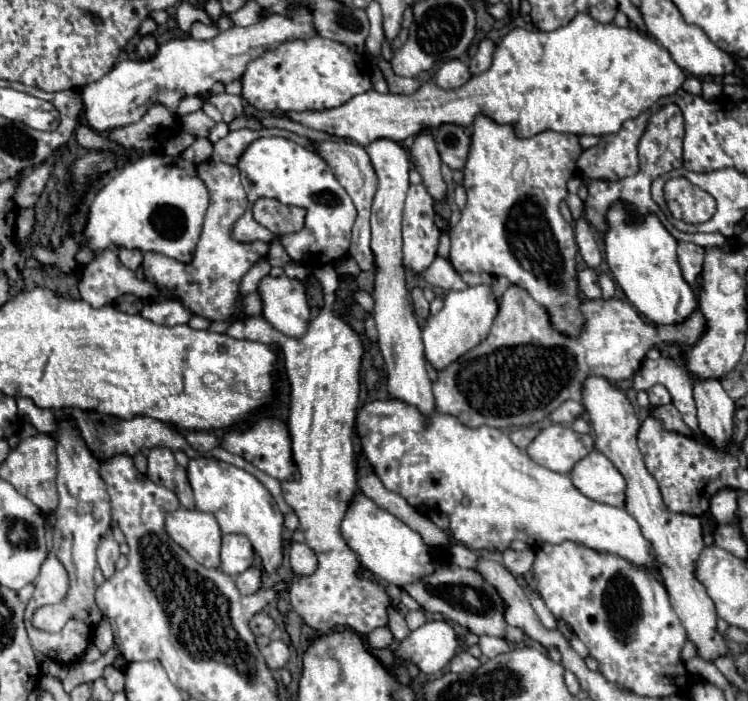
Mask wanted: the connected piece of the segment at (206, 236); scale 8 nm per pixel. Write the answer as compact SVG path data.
M207 160L197 166L197 172L199 172L201 180L207 184L211 202L209 202L209 210L205 214L205 224L203 224L203 232L197 242L195 254L193 254L191 262L185 264L185 262L169 258L169 256L163 256L159 252L145 252L143 254L145 278L149 282L153 282L155 286L163 288L167 292L167 296L181 300L183 306L189 308L193 314L205 316L211 322L227 320L231 316L243 318L241 306L237 300L239 282L241 282L243 274L257 260L267 256L269 244L265 244L265 242L243 244L243 242L233 240L233 236L231 236L235 222L243 216L243 212L249 206L247 194L239 180L237 166Z

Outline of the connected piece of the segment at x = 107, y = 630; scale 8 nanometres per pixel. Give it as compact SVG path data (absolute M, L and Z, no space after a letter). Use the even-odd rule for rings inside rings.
M103 618L103 622L95 628L93 644L95 644L101 652L105 652L105 650L113 644L113 628L111 628L111 624L109 624L107 618Z

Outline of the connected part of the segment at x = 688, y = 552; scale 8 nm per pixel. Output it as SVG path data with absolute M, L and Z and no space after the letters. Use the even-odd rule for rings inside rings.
M589 376L583 382L581 404L585 406L591 426L595 430L597 450L615 464L615 468L623 474L627 482L625 508L639 522L645 538L653 542L653 552L657 554L657 560L661 562L663 584L667 588L673 608L677 610L687 630L689 640L697 644L699 656L705 660L715 660L717 656L723 656L727 652L727 642L715 630L717 616L713 614L713 602L709 602L705 588L693 578L693 558L697 558L697 554L701 552L701 546L705 546L703 532L699 530L699 518L685 516L685 514L669 514L669 510L665 510L665 504L661 502L661 492L657 490L657 482L653 482L653 476L645 470L641 452L637 450L637 434L639 434L641 424L623 390L615 388L603 376Z

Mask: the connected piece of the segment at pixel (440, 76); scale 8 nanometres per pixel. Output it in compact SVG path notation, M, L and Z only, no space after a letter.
M461 60L443 62L443 66L437 70L437 76L435 76L437 86L441 86L445 90L459 88L459 86L463 86L469 80L471 80L469 66L465 62L461 62Z

